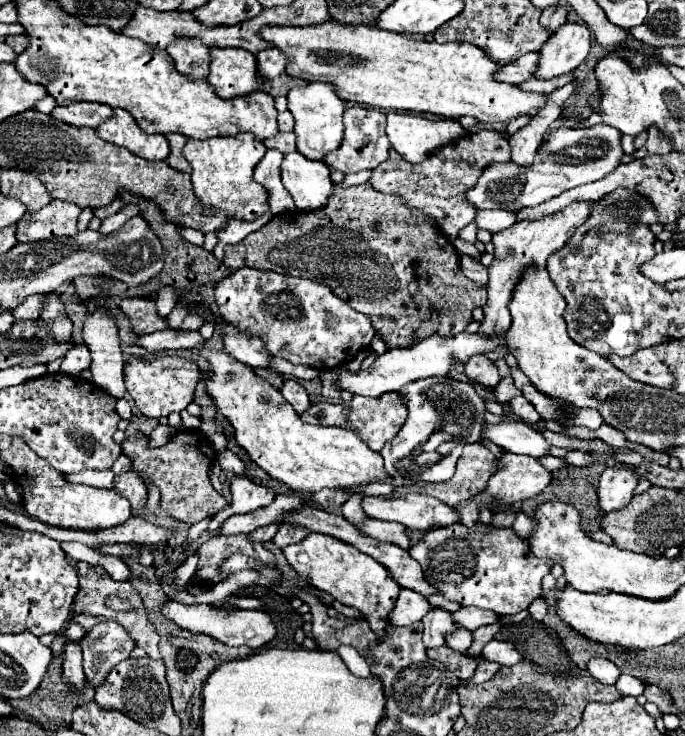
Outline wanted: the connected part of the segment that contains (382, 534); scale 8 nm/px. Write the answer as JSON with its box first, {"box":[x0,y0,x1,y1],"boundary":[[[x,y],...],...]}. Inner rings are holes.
{"box":[358,520,410,550],"boundary":[[[368,520],[364,524],[358,524],[360,530],[364,530],[364,534],[382,540],[382,542],[392,542],[402,546],[404,550],[410,548],[410,538],[406,528],[400,522],[386,522],[386,520]]]}

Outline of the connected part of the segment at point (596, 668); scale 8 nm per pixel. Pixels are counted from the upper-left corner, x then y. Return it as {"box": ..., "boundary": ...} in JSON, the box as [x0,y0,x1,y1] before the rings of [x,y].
{"box":[586,656,620,684],"boundary":[[[600,656],[590,658],[590,662],[586,664],[586,670],[590,672],[590,676],[594,676],[598,682],[604,682],[604,684],[614,684],[620,676],[620,670],[616,668],[616,664]]]}

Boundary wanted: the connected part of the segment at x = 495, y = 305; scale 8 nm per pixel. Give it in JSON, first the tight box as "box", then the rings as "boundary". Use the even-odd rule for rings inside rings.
{"box":[478,202,588,334],"boundary":[[[580,202],[580,204],[572,204],[552,216],[546,216],[542,220],[524,220],[518,222],[502,232],[492,234],[492,244],[494,244],[494,262],[490,264],[490,282],[488,282],[488,302],[484,306],[484,320],[478,332],[482,334],[492,334],[492,332],[506,332],[510,328],[512,316],[508,310],[508,304],[512,300],[514,288],[520,284],[522,274],[528,268],[546,268],[548,256],[552,256],[556,250],[560,250],[566,240],[568,234],[580,226],[580,222],[584,222],[584,218],[588,216],[588,202]]]}

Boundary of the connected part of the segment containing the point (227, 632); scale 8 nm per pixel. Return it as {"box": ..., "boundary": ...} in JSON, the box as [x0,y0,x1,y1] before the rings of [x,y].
{"box":[164,602,276,650],"boundary":[[[168,602],[164,606],[164,616],[172,622],[176,622],[178,626],[190,630],[192,634],[208,634],[220,642],[224,642],[226,646],[250,646],[252,650],[268,644],[274,636],[276,636],[276,626],[270,618],[268,612],[262,610],[236,610],[236,612],[220,612],[214,606],[184,606],[178,602]]]}

